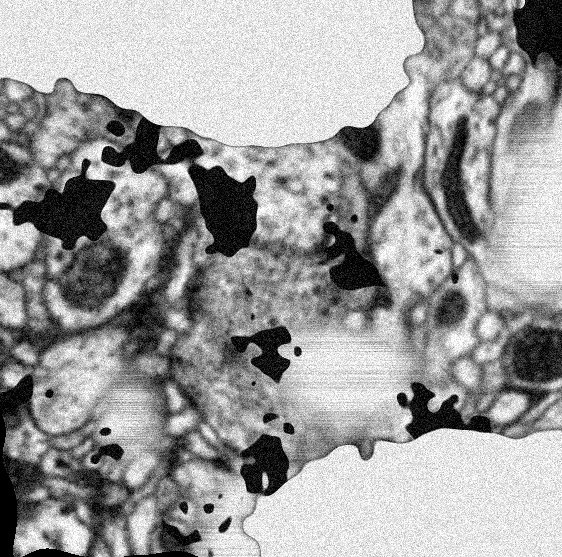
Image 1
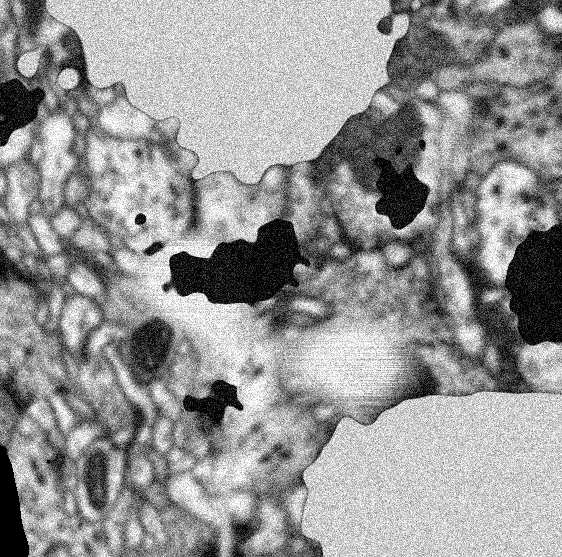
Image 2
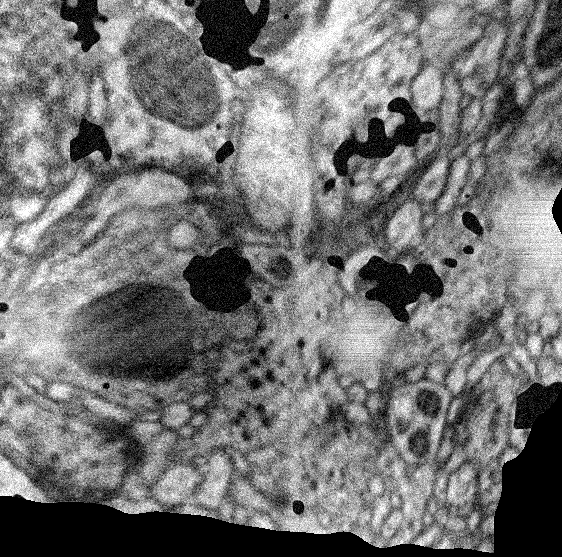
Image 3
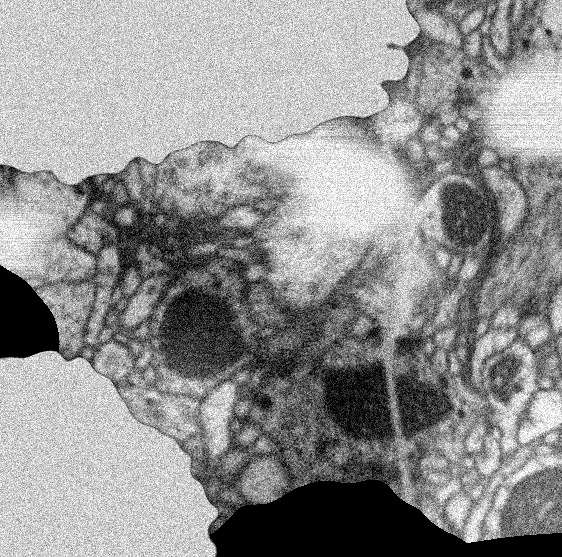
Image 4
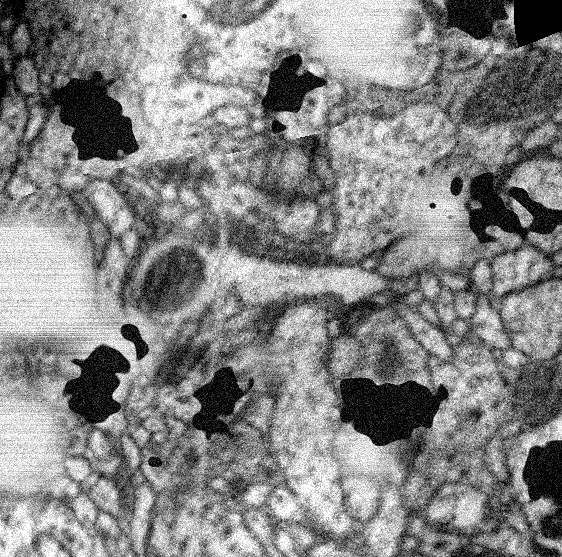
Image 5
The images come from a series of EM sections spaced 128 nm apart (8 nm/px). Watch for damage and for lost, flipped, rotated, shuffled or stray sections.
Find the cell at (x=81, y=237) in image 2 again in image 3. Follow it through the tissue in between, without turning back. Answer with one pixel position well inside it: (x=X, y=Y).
(x=399, y=161)

